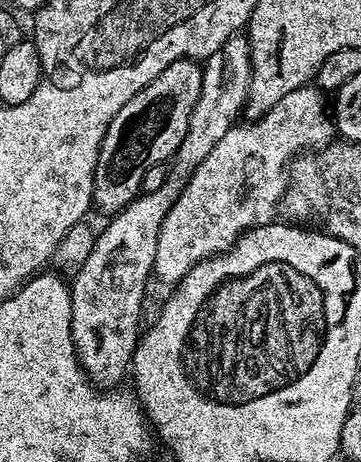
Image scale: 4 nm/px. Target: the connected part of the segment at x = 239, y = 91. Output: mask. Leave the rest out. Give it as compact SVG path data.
M237 33L218 49L209 59L202 63L202 89L198 95L198 101L190 115L190 125L182 145L177 149L170 163L170 170L162 189L154 189L154 193L137 195L136 200L126 205L121 211L115 212L112 219L96 236L94 249L86 257L86 261L78 268L70 279L72 292L72 320L70 329L74 337L74 349L80 359L80 366L89 379L100 389L112 389L117 386L120 378L129 374L136 342L142 334L140 327L140 310L144 307L144 290L148 287L148 275L153 274L154 249L158 247L158 233L162 229L162 221L166 221L166 213L174 205L182 189L188 184L188 179L210 157L210 151L232 127L235 127L245 110L248 94L250 93L250 81L252 80L252 44L243 34Z

